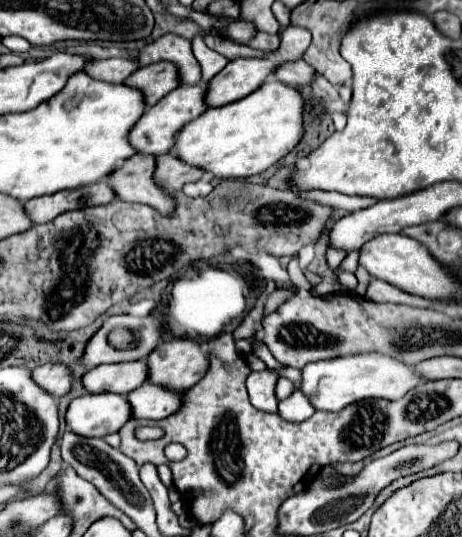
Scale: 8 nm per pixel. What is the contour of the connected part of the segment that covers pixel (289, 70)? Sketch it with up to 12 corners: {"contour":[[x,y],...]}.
{"contour":[[303,60],[279,66],[273,78],[311,86],[315,70]]}

